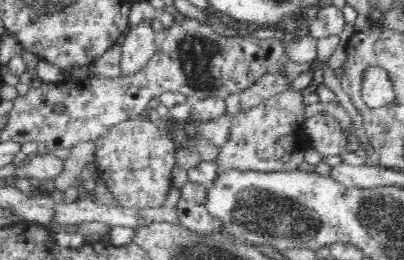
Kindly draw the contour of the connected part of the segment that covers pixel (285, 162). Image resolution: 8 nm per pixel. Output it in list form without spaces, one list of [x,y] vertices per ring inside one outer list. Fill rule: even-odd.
[[[287,89],[264,100],[262,104],[242,110],[231,119],[231,139],[219,147],[215,164],[220,169],[243,171],[295,171],[303,162],[299,154],[305,129],[305,95],[301,90]]]

